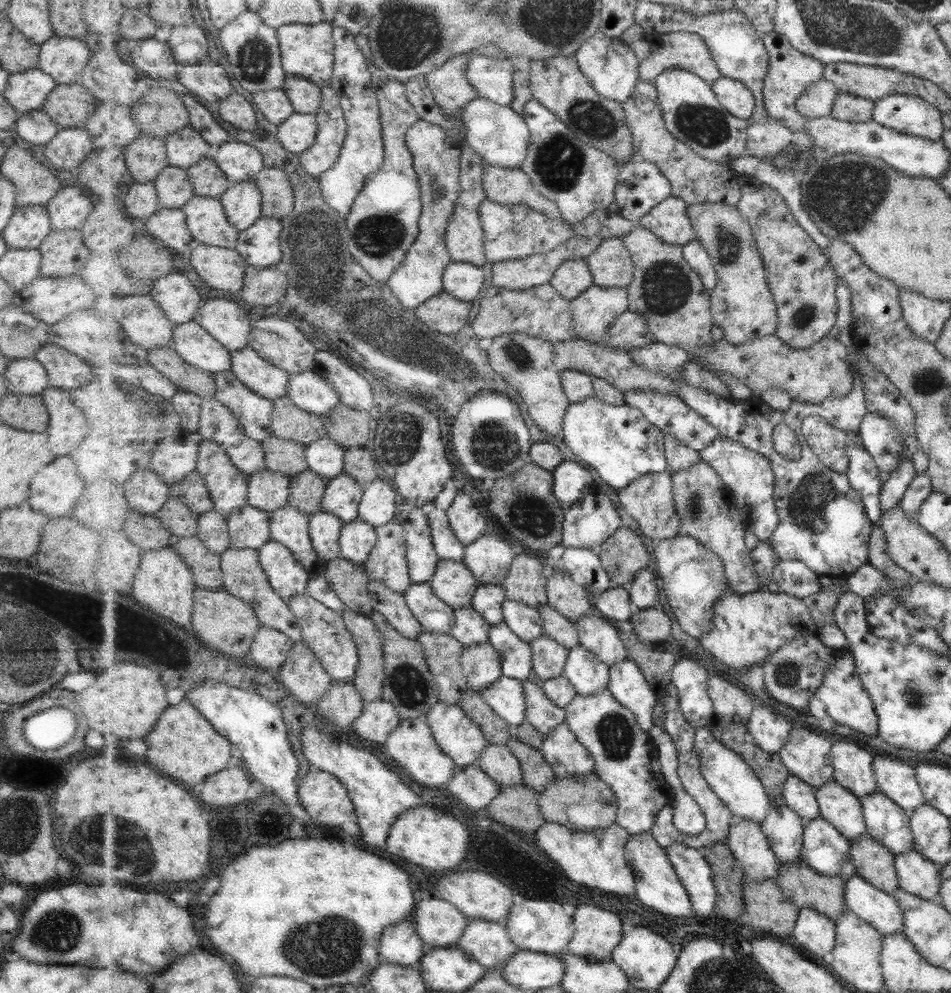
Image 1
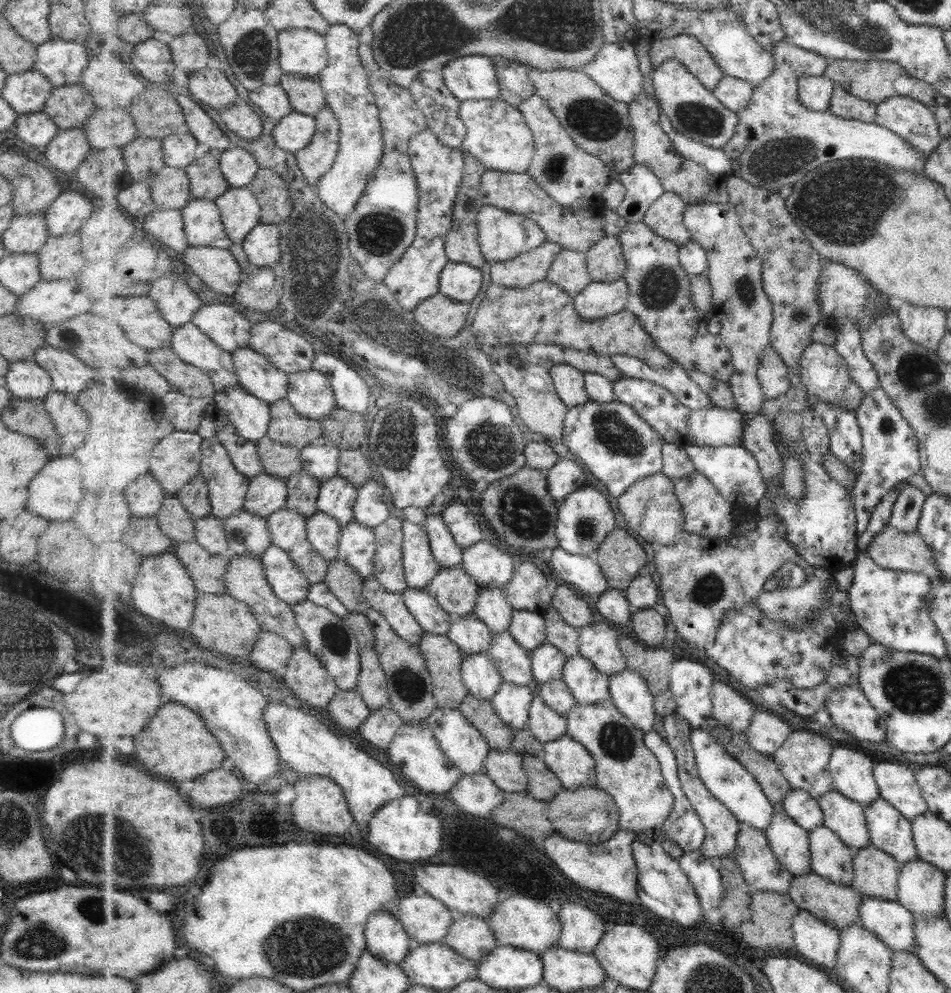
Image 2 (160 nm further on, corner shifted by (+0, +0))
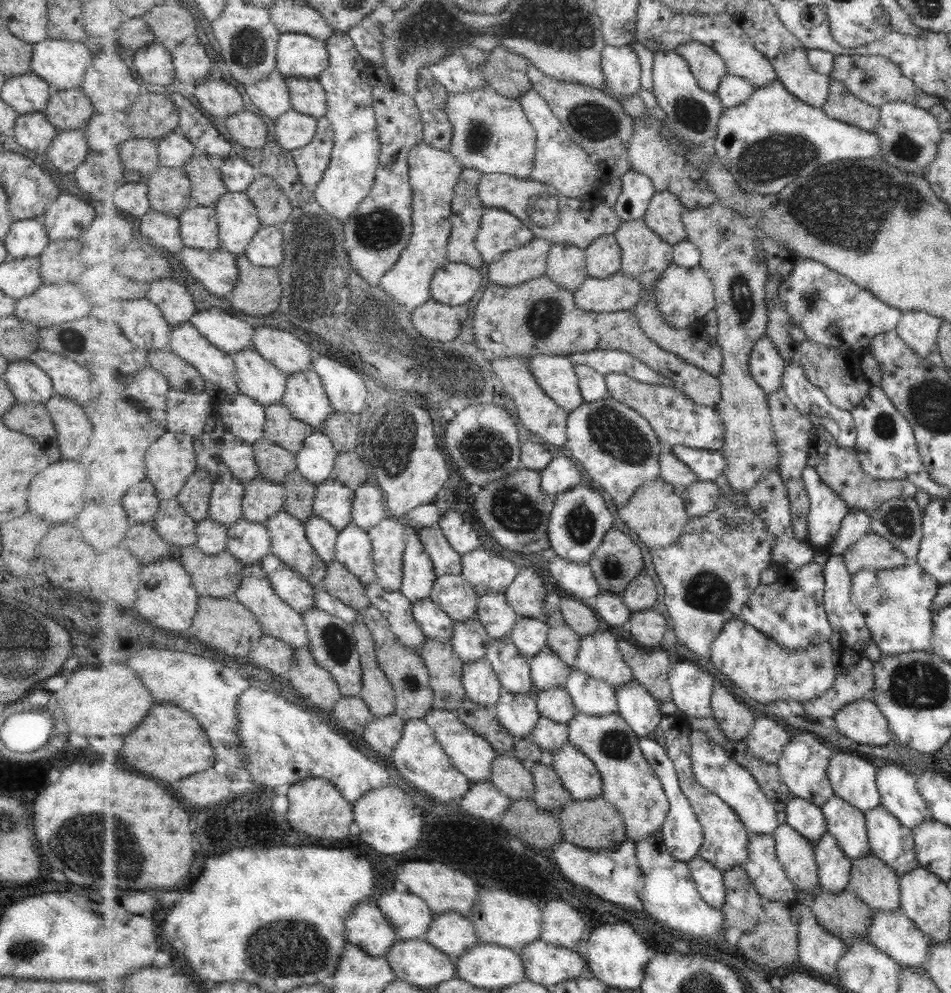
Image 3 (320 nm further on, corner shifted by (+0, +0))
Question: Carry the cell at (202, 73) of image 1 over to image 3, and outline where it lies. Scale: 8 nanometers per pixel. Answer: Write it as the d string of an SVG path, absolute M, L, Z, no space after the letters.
M210 76L194 86L192 93L202 108L215 117L227 119L245 111L245 100L237 93L237 88Z

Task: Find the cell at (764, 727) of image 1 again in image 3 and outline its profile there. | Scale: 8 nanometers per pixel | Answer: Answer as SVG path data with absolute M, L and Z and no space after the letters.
M757 717L755 729L743 741L750 747L752 754L763 761L776 764L783 755L783 750L790 743L789 732L771 718Z

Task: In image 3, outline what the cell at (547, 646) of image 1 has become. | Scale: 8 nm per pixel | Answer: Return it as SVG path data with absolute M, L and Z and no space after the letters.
M549 646L531 657L530 665L538 691L564 687L573 669Z

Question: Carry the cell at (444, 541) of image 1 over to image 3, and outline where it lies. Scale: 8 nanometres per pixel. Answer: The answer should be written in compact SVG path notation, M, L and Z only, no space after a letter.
M439 523L422 528L419 532L423 546L426 546L426 551L431 555L438 576L462 574L462 555L449 543Z

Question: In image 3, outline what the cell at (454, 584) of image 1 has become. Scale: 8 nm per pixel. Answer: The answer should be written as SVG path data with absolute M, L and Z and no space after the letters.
M462 574L438 576L431 597L453 620L478 618L481 596Z

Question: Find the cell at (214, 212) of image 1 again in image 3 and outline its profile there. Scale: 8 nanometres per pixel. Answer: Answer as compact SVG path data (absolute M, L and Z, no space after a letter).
M194 203L179 215L179 219L186 247L203 249L207 252L220 248L218 211L215 206L208 207Z

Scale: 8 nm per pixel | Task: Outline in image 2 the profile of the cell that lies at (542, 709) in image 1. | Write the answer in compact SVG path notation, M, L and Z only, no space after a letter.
M536 691L530 708L530 721L527 727L543 743L561 739L568 733L568 718L553 710Z

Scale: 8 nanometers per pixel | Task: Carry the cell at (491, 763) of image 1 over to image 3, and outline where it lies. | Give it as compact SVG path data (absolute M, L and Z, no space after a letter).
M512 753L495 758L490 781L511 800L535 797L536 786L531 768Z

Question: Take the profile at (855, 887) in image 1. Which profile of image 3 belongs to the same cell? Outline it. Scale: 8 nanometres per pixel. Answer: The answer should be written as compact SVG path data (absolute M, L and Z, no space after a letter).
M899 909L875 912L869 938L903 968L922 966L929 956L929 938Z

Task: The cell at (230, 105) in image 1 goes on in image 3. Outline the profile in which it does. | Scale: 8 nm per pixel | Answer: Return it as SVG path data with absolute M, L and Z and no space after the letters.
M243 111L230 116L226 126L232 138L247 148L261 149L268 143L267 123L253 112Z

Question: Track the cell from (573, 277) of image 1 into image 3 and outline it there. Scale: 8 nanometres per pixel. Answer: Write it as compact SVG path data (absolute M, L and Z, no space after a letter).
M553 244L546 276L569 291L577 291L590 277L586 252L569 244Z

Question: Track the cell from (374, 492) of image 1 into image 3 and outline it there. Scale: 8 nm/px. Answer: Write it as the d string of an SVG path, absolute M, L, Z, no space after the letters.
M371 481L361 485L355 491L352 522L363 530L370 531L389 516L385 514L387 507L385 493L376 483Z

